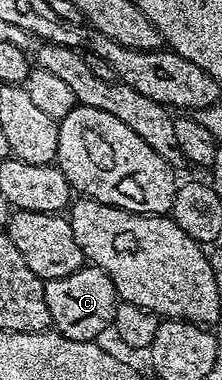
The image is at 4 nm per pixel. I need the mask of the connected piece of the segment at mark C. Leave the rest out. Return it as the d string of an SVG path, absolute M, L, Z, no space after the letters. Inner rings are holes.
M85 265L78 268L70 277L49 279L44 284L46 293L46 309L50 309L52 327L59 335L65 335L70 341L99 340L100 334L112 326L112 318L116 312L118 296L114 289L114 281L100 267Z

